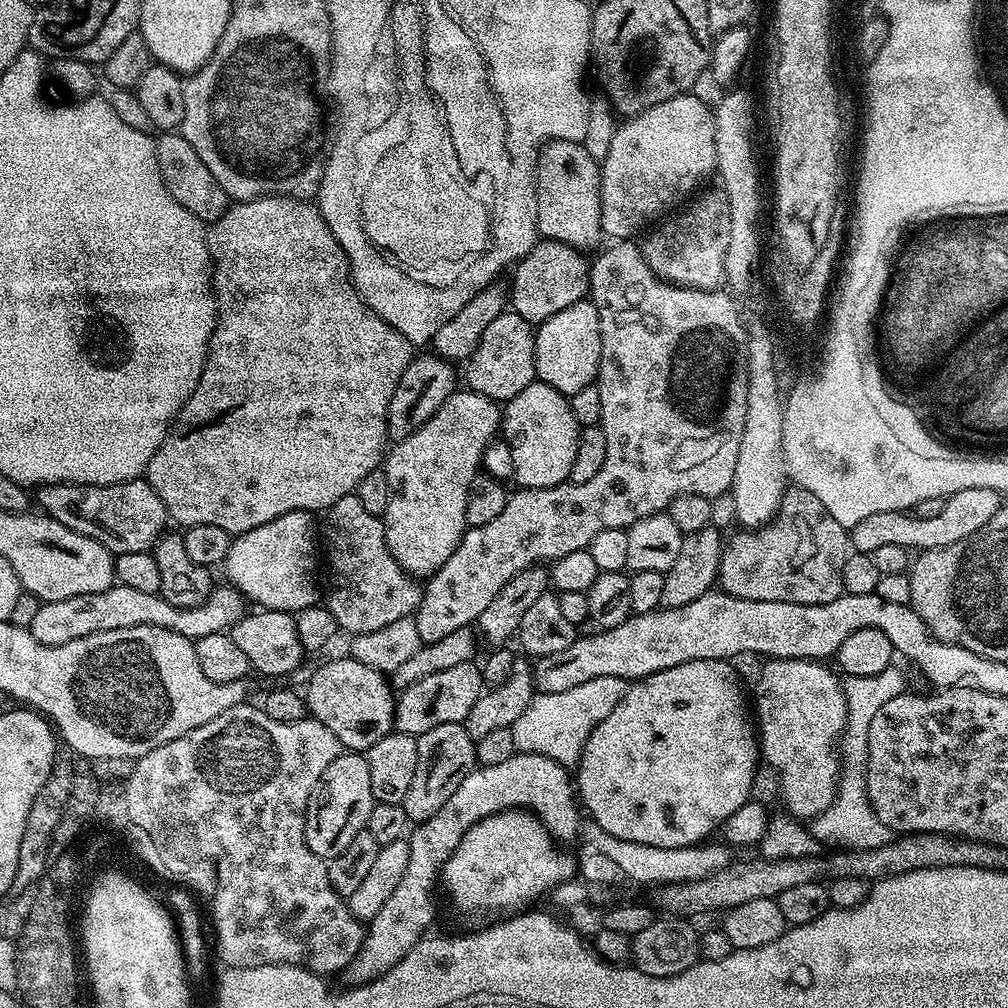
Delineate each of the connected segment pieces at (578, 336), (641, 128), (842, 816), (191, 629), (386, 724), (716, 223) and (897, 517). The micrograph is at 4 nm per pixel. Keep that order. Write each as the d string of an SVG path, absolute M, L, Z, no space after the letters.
M585 298L558 310L535 329L536 374L539 383L554 386L563 396L571 398L578 390L594 383L600 369L602 334L598 322L598 308Z
M685 94L658 102L658 106L650 106L650 110L625 119L615 129L609 154L600 164L600 201L605 237L632 238L635 232L643 233L653 222L667 217L673 209L683 205L701 187L699 184L716 172L712 113L713 109L707 108L696 94Z
M899 666L882 670L882 674L870 678L849 676L843 681L846 694L848 724L838 745L842 757L840 784L836 789L834 802L822 814L811 821L810 831L821 843L830 848L856 851L858 849L877 849L894 839L892 828L886 826L882 818L874 813L866 786L866 769L868 766L868 739L870 738L870 721L874 714L890 702L890 698L901 696L906 690L904 672Z
M115 583L98 594L78 594L58 602L41 603L34 614L34 622L30 622L27 629L34 638L38 638L38 642L42 642L42 646L62 646L62 642L74 642L74 638L86 638L86 634L147 624L174 630L194 642L206 634L228 632L246 615L246 601L238 589L223 587L213 587L212 593L198 606L179 608L166 602L159 594L146 594Z
M343 654L337 660L326 661L309 678L308 685L302 688L302 695L308 703L308 716L322 722L322 726L326 726L326 730L330 730L334 738L338 738L341 749L344 750L367 753L368 748L374 746L374 742L379 742L382 737L393 731L396 723L396 696L389 677L372 666L356 661L349 654Z
M723 190L703 192L701 191L695 198L689 199L683 207L673 211L667 218L661 219L643 237L645 240L642 240L642 251L650 270L654 270L654 274L658 274L663 280L668 280L672 284L680 284L683 288L716 290L725 283L724 255L726 254L726 242L730 238L730 202Z
M973 486L970 490L958 490L947 497L942 514L935 518L918 518L914 514L903 512L879 512L862 518L850 529L850 544L857 552L871 554L883 545L897 545L909 550L927 550L954 546L954 542L962 542L962 538L970 538L974 530L982 530L990 518L999 510L1002 498L994 490L984 490L981 486Z

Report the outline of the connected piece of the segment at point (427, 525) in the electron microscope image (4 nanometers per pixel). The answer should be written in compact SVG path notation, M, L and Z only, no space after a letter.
M457 390L414 434L405 440L395 441L383 461L382 467L390 482L390 506L386 506L382 517L386 546L392 557L409 575L427 578L436 572L454 554L460 545L468 523L466 502L472 488L472 479L481 471L480 459L492 440L492 435L502 428L502 408L499 403L471 390Z

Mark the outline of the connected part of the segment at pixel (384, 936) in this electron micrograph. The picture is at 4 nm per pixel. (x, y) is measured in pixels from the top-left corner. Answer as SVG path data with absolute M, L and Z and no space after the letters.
M519 752L506 758L500 765L474 768L437 814L411 829L407 837L410 857L406 874L402 874L402 882L398 882L394 894L386 898L382 910L367 921L362 950L358 950L346 969L346 976L352 979L353 985L365 984L367 980L391 971L399 960L406 958L418 941L425 939L429 931L427 928L436 916L436 900L432 895L436 888L438 892L438 881L450 854L470 826L484 817L512 808L535 812L557 841L565 842L581 835L582 808L576 797L571 773L560 763L545 755Z

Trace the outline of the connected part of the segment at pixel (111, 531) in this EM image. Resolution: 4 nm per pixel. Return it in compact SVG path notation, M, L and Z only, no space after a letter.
M147 479L127 480L117 484L41 484L34 492L43 515L62 522L70 530L86 538L94 538L113 554L151 552L170 524L162 498L154 494Z

